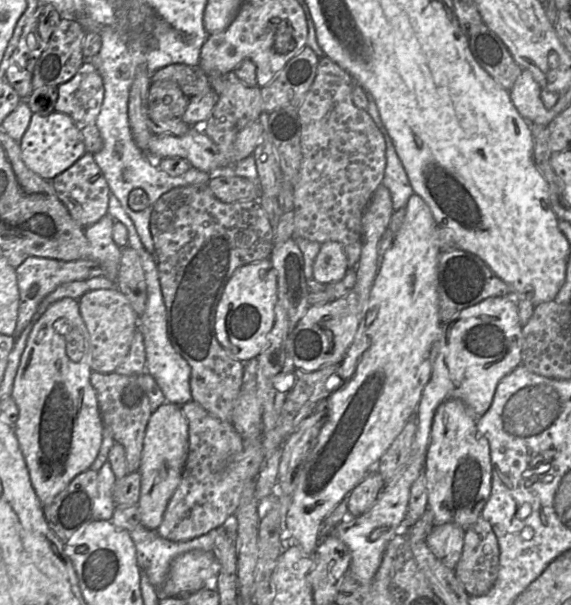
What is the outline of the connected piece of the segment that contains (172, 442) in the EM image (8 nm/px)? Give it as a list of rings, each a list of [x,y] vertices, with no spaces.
[[[165,402],[155,410],[147,424],[139,473],[141,476],[140,497],[137,503],[141,525],[157,530],[168,503],[181,482],[189,451],[188,422],[182,406]]]

